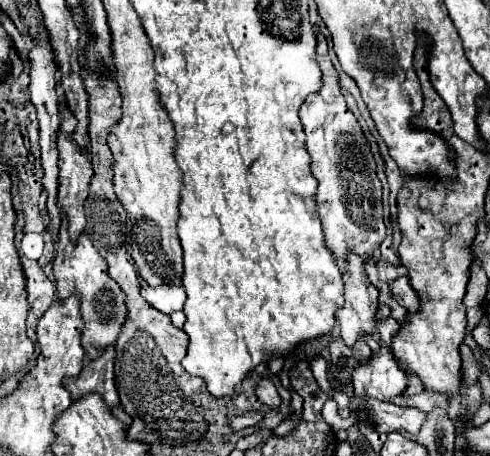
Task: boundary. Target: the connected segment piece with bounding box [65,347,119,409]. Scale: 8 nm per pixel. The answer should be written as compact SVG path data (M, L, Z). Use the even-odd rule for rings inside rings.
M109 347L95 361L89 361L89 359L85 361L81 375L77 379L71 379L65 383L73 401L81 399L87 393L99 393L109 409L119 405L117 389L113 383L113 359L115 359L115 349Z

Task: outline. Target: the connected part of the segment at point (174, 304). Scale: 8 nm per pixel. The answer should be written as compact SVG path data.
M161 285L161 287L143 287L141 289L143 299L163 311L163 313L173 313L179 311L185 303L185 289L183 287L175 287L175 285Z

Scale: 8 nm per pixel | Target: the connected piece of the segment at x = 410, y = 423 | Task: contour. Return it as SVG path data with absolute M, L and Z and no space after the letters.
M351 397L349 409L351 409L351 413L359 413L359 409L363 405L367 405L367 409L371 409L371 413L375 413L377 431L381 431L381 433L399 431L407 439L417 439L419 427L427 419L427 413L423 413L421 409L415 409L415 407L399 407L395 403L381 403L381 401L355 401L355 397Z

